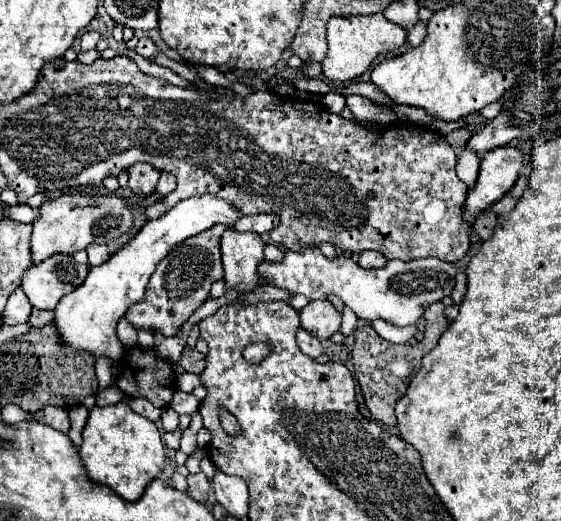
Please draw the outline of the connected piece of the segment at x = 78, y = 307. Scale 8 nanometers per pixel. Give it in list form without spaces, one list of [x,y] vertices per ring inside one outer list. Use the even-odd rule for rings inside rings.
[[[203,194],[181,200],[157,220],[147,220],[145,226],[125,246],[111,254],[109,260],[105,260],[101,266],[91,266],[85,282],[77,290],[61,298],[61,302],[57,304],[53,322],[61,334],[61,340],[65,342],[65,346],[69,346],[65,350],[89,350],[93,356],[105,354],[111,360],[119,360],[123,354],[123,346],[115,334],[115,326],[129,308],[129,304],[143,298],[155,266],[179,242],[215,224],[231,226],[239,216],[241,212],[237,212],[229,202],[211,194]]]

